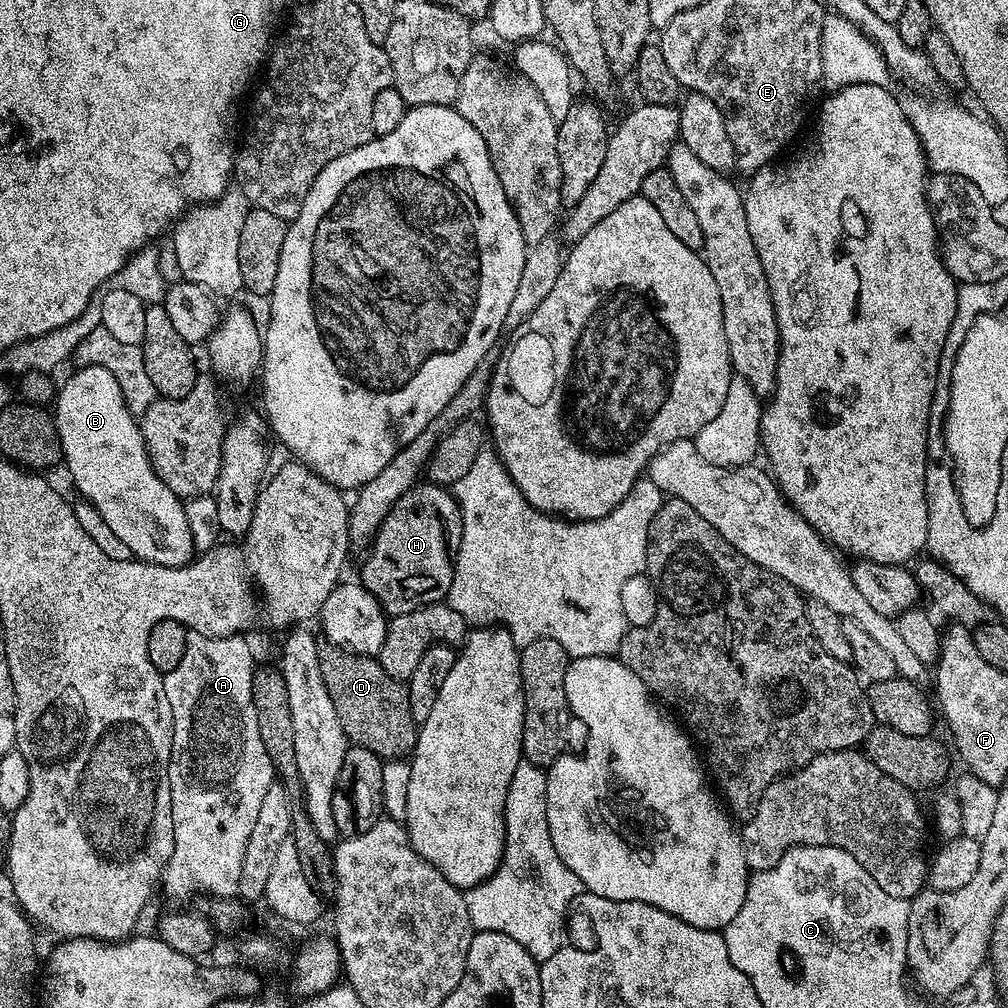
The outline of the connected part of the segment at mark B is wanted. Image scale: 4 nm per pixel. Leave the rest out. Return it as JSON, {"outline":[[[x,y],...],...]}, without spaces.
{"outline":[[[85,364],[77,369],[65,384],[59,385],[54,401],[54,419],[63,467],[68,467],[68,476],[73,486],[81,492],[80,496],[97,508],[106,525],[130,548],[135,559],[143,560],[145,564],[181,568],[194,556],[190,522],[186,522],[184,513],[185,501],[175,496],[166,482],[158,478],[148,457],[137,417],[126,406],[126,398],[122,398],[118,378],[114,378],[110,370],[93,364]]]}

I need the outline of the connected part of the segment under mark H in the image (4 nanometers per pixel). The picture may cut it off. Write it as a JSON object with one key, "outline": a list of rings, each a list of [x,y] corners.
{"outline":[[[431,482],[417,483],[386,514],[382,526],[372,537],[367,549],[368,561],[360,568],[359,583],[371,592],[372,597],[383,607],[389,617],[410,614],[422,606],[441,603],[453,585],[454,558],[462,538],[462,518],[456,498],[447,487]]]}

